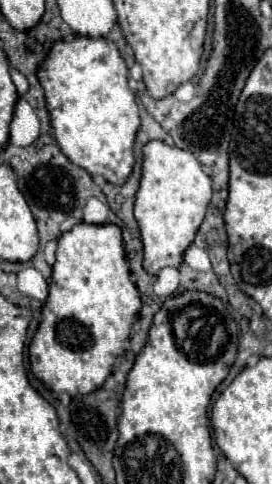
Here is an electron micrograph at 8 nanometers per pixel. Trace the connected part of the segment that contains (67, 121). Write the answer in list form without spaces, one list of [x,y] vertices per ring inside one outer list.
[[[73,36],[71,40],[57,40],[49,48],[47,56],[37,68],[39,84],[43,86],[47,98],[47,110],[51,114],[51,126],[55,140],[63,154],[71,158],[77,166],[85,168],[89,174],[99,174],[111,184],[123,184],[133,168],[133,142],[135,132],[140,127],[138,102],[134,88],[128,84],[128,69],[138,63],[135,59],[126,61],[119,52],[117,44],[109,38],[87,38]]]

